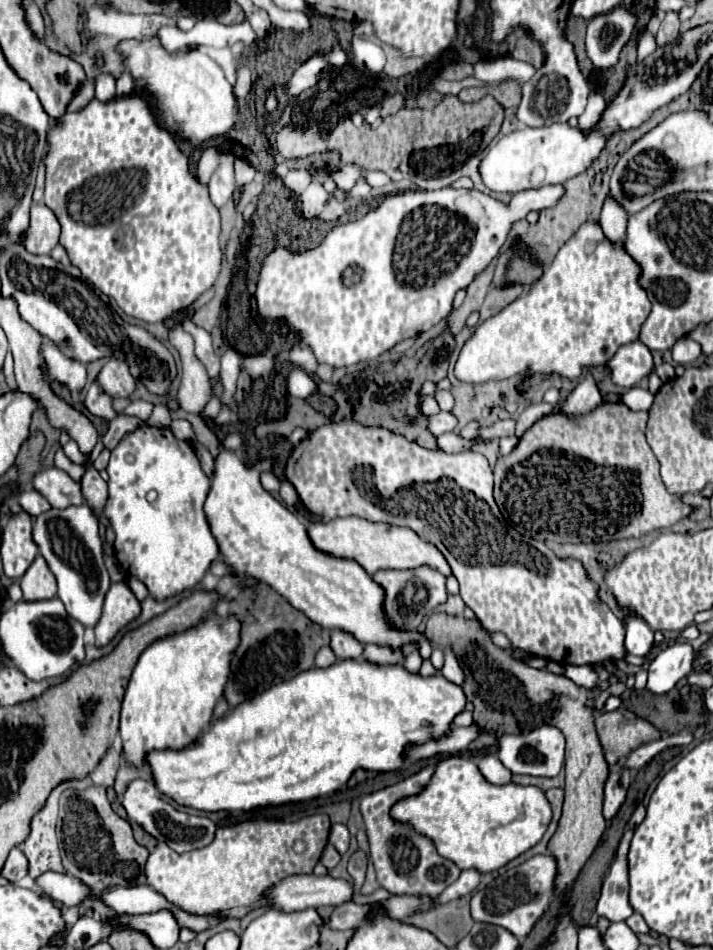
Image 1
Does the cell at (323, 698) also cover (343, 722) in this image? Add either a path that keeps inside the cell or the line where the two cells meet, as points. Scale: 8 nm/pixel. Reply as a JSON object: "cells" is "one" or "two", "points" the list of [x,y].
{"cells":"one","points":[[336,696]]}

